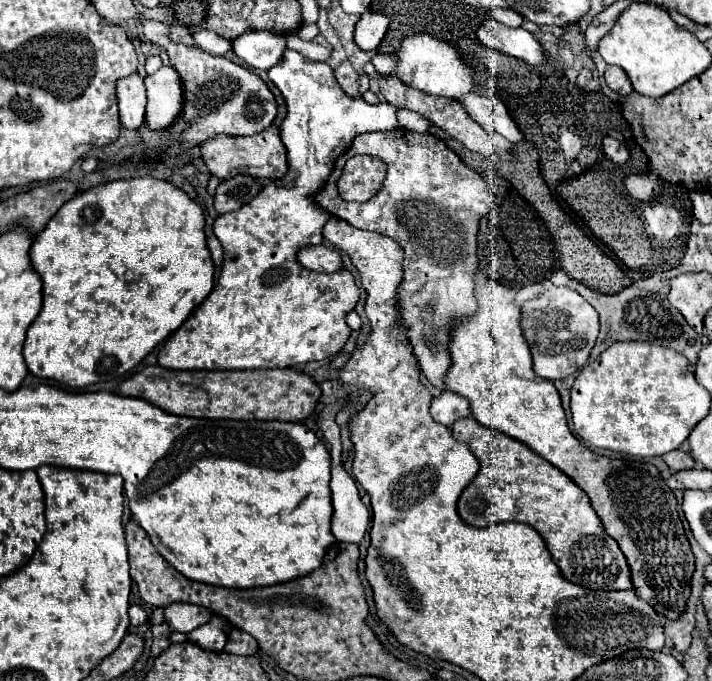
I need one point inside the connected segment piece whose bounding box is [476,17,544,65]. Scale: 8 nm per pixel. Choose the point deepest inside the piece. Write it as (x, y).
(519, 43)

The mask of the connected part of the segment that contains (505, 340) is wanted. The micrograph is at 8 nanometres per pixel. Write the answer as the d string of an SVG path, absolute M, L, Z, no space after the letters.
M476 269L474 283L476 283L474 295L478 299L478 311L468 317L458 317L450 325L448 347L450 347L452 363L444 375L446 389L470 401L474 419L478 419L486 427L492 427L510 437L516 437L518 441L534 449L540 457L548 459L552 465L564 471L590 497L594 511L604 521L606 533L618 541L632 569L632 583L634 583L638 597L654 605L654 609L660 615L668 619L676 619L684 611L686 601L690 597L690 577L694 573L694 555L684 535L682 521L676 513L676 497L672 489L668 489L666 481L662 479L660 471L654 465L596 455L572 435L554 383L540 379L532 369L532 353L528 349L528 343L524 343L524 333L520 329L520 305L516 305L514 301L518 289L494 283L482 269Z

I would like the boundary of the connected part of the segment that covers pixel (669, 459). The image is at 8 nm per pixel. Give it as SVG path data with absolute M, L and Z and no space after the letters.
M672 451L672 453L666 453L662 457L666 461L666 465L676 473L676 471L684 471L684 469L692 469L696 467L696 461L692 459L690 453L684 453L684 451Z

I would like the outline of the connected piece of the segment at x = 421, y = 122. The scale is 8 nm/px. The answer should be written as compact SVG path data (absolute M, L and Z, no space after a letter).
M396 109L398 125L400 129L418 131L418 133L430 133L430 121L424 119L420 113L414 113L410 109Z

